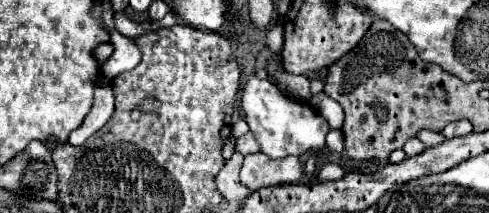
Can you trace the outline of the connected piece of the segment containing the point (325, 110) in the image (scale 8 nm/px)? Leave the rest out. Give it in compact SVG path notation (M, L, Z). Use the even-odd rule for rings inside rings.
M320 92L320 94L312 96L310 104L320 112L320 116L326 118L330 128L342 128L342 124L344 124L344 108L336 100L332 100L328 94Z

